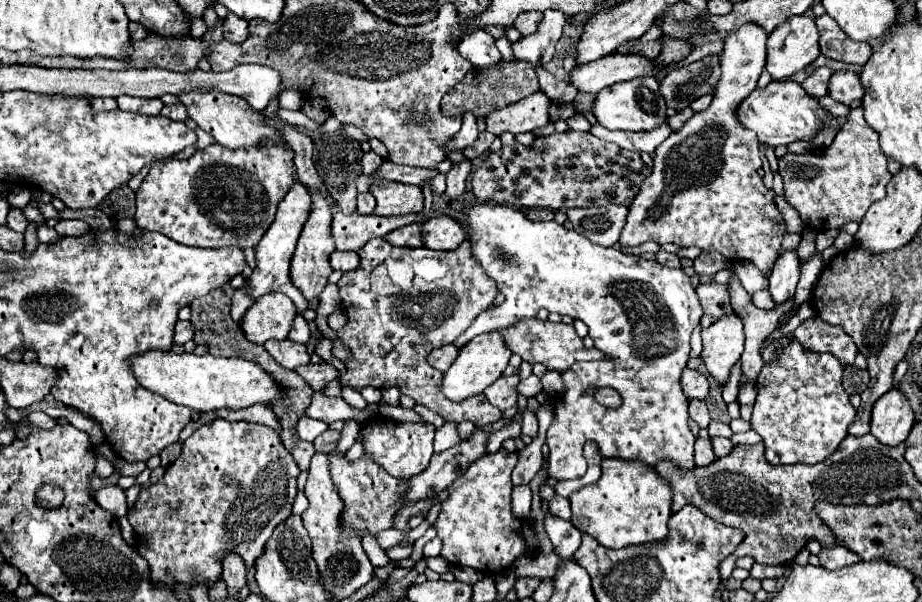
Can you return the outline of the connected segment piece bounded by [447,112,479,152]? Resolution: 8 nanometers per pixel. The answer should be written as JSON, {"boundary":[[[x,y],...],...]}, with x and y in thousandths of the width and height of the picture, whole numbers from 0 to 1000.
{"boundary":[[[507,186],[507,189],[502,193],[502,209],[500,209],[500,216],[485,236],[485,252],[487,252],[487,249],[502,249],[502,246],[507,246],[509,239],[515,236],[517,223],[520,223],[520,216],[517,216],[517,199],[515,199],[515,193],[511,193],[511,186]]]}

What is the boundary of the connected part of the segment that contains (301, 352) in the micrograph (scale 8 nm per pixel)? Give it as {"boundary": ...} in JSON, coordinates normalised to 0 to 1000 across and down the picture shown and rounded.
{"boundary":[[[290,565],[287,581],[307,608],[313,615],[320,615],[326,605],[335,605],[335,588],[329,571],[320,571],[316,565]]]}

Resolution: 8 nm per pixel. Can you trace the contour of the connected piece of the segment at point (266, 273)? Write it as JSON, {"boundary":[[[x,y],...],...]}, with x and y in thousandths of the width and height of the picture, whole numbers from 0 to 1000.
{"boundary":[[[318,306],[316,316],[309,322],[309,329],[303,336],[300,362],[296,365],[292,382],[285,389],[283,402],[277,409],[279,442],[274,445],[272,458],[268,462],[268,492],[272,498],[279,498],[279,495],[283,495],[285,488],[292,488],[292,485],[307,485],[320,502],[323,522],[329,522],[333,515],[333,498],[326,492],[324,478],[320,478],[320,472],[316,468],[313,435],[316,435],[316,425],[320,419],[320,405],[322,405],[322,395],[326,389],[329,369],[333,365],[335,346],[337,346],[337,326],[335,326],[333,312],[326,309],[326,306]]]}

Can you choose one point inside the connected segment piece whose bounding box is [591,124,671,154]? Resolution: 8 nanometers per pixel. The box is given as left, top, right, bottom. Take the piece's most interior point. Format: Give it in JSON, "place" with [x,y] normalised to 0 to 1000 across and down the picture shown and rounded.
{"place":[695,234]}

